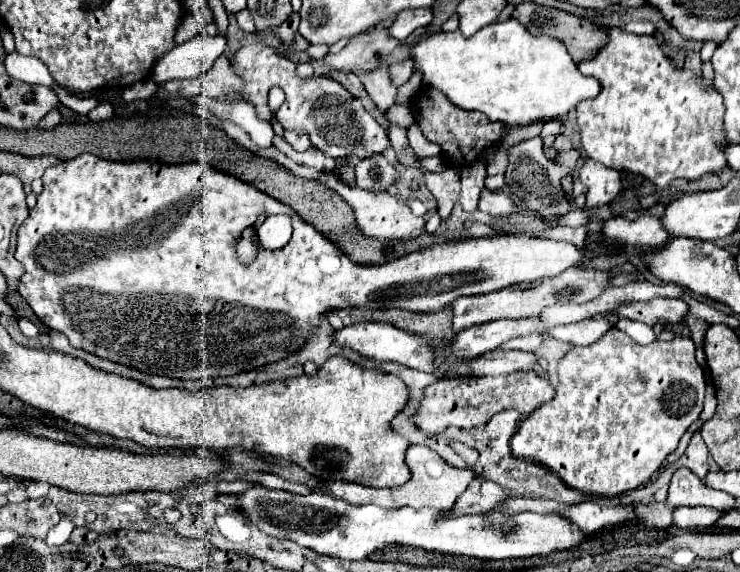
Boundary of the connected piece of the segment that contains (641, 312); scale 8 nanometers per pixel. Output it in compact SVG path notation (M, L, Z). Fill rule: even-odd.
M654 298L650 302L630 302L616 310L612 310L618 318L630 318L636 322L644 322L648 326L654 324L680 324L688 314L688 304L680 298Z

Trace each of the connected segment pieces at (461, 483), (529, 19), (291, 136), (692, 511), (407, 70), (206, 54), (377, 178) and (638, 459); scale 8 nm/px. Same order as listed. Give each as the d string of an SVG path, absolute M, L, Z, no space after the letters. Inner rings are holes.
M412 444L410 450L406 452L406 464L412 470L412 478L406 484L396 486L396 488L368 488L368 486L354 484L354 482L324 482L322 490L326 494L336 496L336 498L348 500L350 504L376 504L376 506L382 506L382 508L398 508L398 506L452 508L456 504L458 496L476 478L476 474L470 472L470 470L452 468L446 460L440 458L440 454L436 454L426 444Z
M522 2L514 8L512 12L512 18L520 20L532 34L548 34L548 36L554 36L558 40L562 40L570 52L570 56L574 58L574 62L580 62L584 58L590 58L594 52L598 52L606 40L608 40L608 34L602 26L594 24L594 22L588 22L584 18L578 18L574 14L568 14L568 12L562 12L558 8L548 8L548 6L540 6L540 4L534 4L534 2Z
M284 132L284 138L296 148L296 150L308 150L312 144L310 144L310 138L308 138L308 134L306 132Z
M700 506L700 508L678 508L674 510L674 520L678 528L708 528L712 526L724 512Z
M412 58L390 64L390 76L392 76L394 86L402 86L402 84L406 84L406 82L410 80L410 76L412 76L412 74L414 74L414 68L412 68Z
M194 36L160 58L160 64L152 68L152 80L164 84L174 78L196 78L206 72L224 50L224 36Z
M372 156L356 164L356 182L364 190L386 192L396 182L396 168L382 156Z
M612 328L594 344L574 346L560 360L560 386L556 388L556 398L536 408L536 412L522 420L514 434L514 454L518 458L536 460L560 476L570 488L588 494L618 496L648 482L662 468L666 456L676 450L678 440L688 426L698 420L706 390L704 370L694 356L694 342L676 336L672 342L674 348L668 352L664 352L664 344L668 342L656 340L642 346L618 328Z

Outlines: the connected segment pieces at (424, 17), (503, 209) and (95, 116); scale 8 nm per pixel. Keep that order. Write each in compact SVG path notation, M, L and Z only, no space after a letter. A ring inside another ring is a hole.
M414 8L414 10L402 10L394 22L388 26L388 34L396 40L408 38L414 30L424 28L432 22L432 10L430 8Z
M482 190L480 194L480 206L478 206L482 212L488 212L488 214L502 214L502 216L508 216L508 214L518 214L514 202L504 194L504 192L488 192L488 190Z
M108 102L98 104L98 106L88 114L90 120L106 120L106 118L112 118L112 116L114 116L114 108L112 108Z

